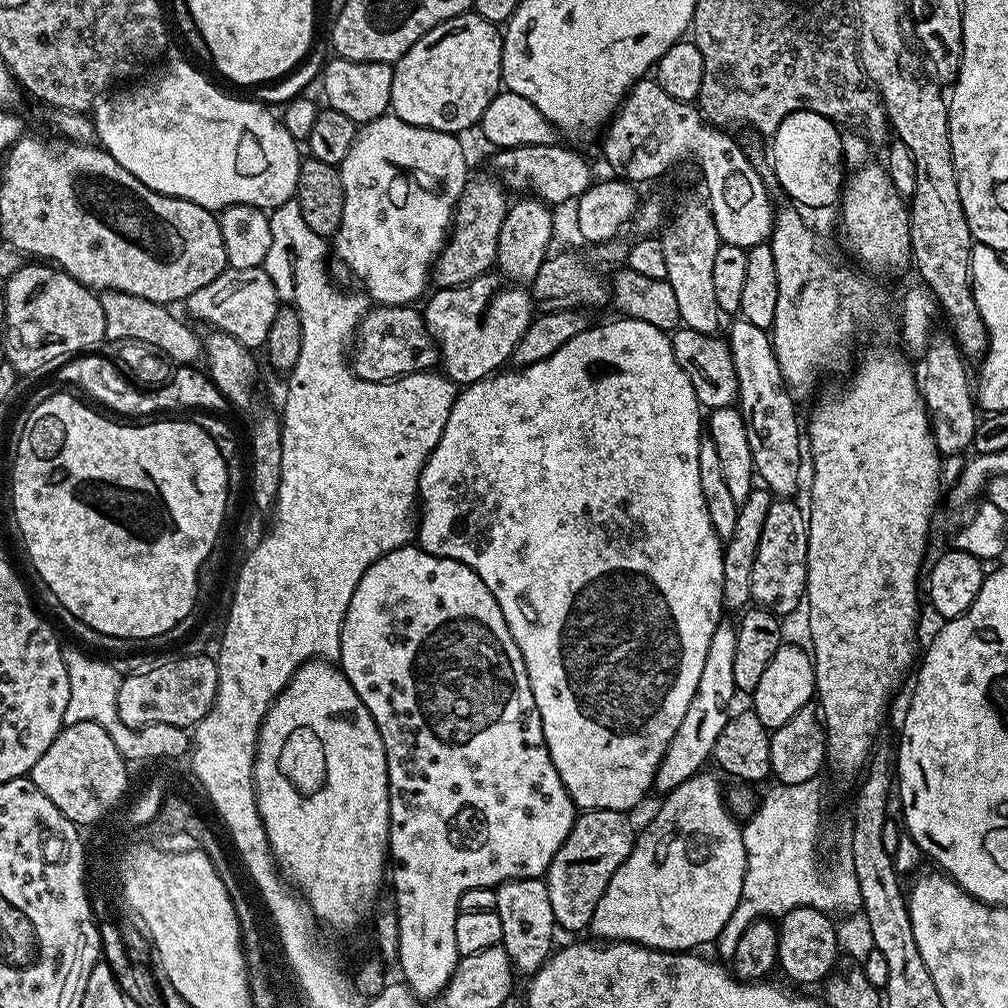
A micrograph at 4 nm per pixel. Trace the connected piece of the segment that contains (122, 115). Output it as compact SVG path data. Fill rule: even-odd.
M180 60L162 69L153 80L136 83L129 83L121 87L124 88L121 92L113 91L97 100L94 121L99 147L108 152L118 166L130 170L138 182L150 186L150 190L189 200L214 213L235 204L271 210L295 197L302 148L277 113L275 116L270 109L252 100L227 96L194 65Z

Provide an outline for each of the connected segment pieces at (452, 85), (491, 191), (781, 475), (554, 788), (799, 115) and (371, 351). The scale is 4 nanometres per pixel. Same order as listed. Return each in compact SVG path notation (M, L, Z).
M472 10L434 26L434 30L418 38L418 42L414 42L410 50L406 50L401 60L395 61L392 70L391 111L402 122L433 128L439 132L464 134L467 128L475 129L486 106L490 106L497 92L501 91L503 45L504 37L501 29L495 24L486 22L486 18L476 15Z
M487 175L481 180L469 179L458 198L448 239L444 241L444 248L432 266L430 280L436 288L457 288L493 271L498 234L502 234L502 222L508 213L510 199L509 193L495 175Z
M733 320L736 321L729 326L726 339L738 374L738 407L744 415L755 475L773 497L795 497L800 484L800 448L802 452L802 420L796 417L796 402L782 378L771 335L749 320Z
M419 546L396 548L378 557L368 567L366 574L362 574L354 590L354 598L350 598L350 606L342 622L338 667L350 686L354 686L358 698L362 698L366 710L370 710L370 718L374 718L386 750L390 806L390 888L392 884L392 896L396 899L394 911L398 918L396 960L400 964L401 974L404 975L401 976L403 983L407 984L412 995L428 1002L443 993L449 978L454 974L457 962L460 961L461 954L454 942L454 922L457 912L460 911L462 894L475 888L495 888L505 880L543 877L554 854L558 854L562 842L566 842L566 834L570 834L574 826L578 809L548 753L542 718L530 690L530 678L526 674L526 662L518 650L518 642L514 642L510 626L506 626L506 618L502 618L498 602L494 602L494 594L486 590L486 582L482 582L482 578L478 578L478 574L474 574L470 566L450 558L438 558Z
M795 111L779 123L770 138L768 154L774 174L789 195L788 198L803 209L828 208L841 199L844 173L842 174L842 138L839 127L813 111Z
M381 304L369 307L360 320L350 352L352 372L370 382L397 380L412 372L426 372L438 364L438 345L424 325L421 309L403 304Z

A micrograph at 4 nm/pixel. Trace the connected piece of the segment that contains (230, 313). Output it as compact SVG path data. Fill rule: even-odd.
M263 266L250 269L234 269L229 267L210 286L202 286L202 290L194 290L186 301L188 312L193 321L201 320L209 324L209 329L225 332L250 350L263 349L266 333L274 322L274 314L282 307L282 301L270 274L266 274Z

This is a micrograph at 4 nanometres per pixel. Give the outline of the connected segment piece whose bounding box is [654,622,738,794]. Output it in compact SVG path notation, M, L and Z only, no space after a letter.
M721 622L714 630L714 638L710 638L710 650L706 650L706 662L702 666L702 674L698 678L698 690L694 690L694 698L690 698L690 706L682 717L678 730L674 730L674 738L666 746L666 754L656 771L655 791L667 794L674 791L682 782L696 775L709 763L714 742L718 742L718 734L722 734L722 726L726 726L730 715L728 707L732 699L738 696L734 682L734 646L736 645L736 624Z

